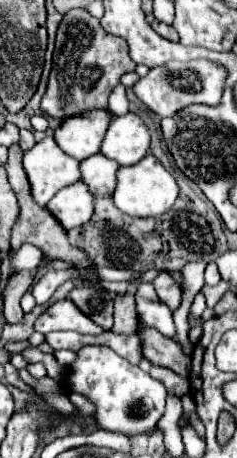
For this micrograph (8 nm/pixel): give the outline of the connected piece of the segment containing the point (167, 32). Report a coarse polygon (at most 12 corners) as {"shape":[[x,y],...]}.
{"shape":[[153,22],[151,28],[171,40],[179,42],[177,32],[173,30],[173,26],[167,26],[163,22]]}

